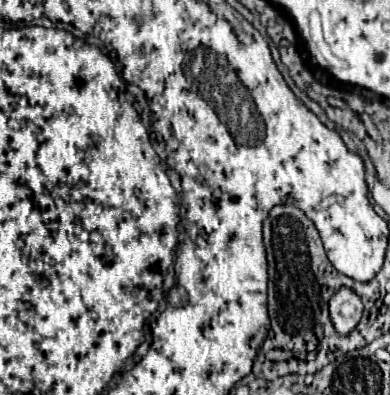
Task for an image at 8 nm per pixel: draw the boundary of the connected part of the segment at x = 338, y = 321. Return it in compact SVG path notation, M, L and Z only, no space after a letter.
M340 288L334 292L330 300L330 318L338 330L338 334L348 334L356 328L362 316L362 300L350 288Z

